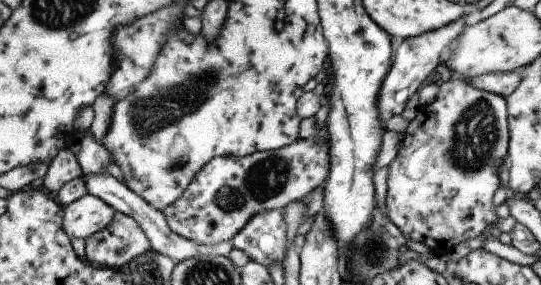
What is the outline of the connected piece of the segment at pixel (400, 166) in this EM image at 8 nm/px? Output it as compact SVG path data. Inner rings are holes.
M463 78L449 79L438 86L438 100L417 114L407 127L398 146L395 159L389 165L385 209L389 220L407 240L422 242L432 252L446 254L456 244L476 238L484 229L498 228L508 233L514 218L496 218L492 204L494 191L500 185L498 168L508 148L505 98L486 92Z

